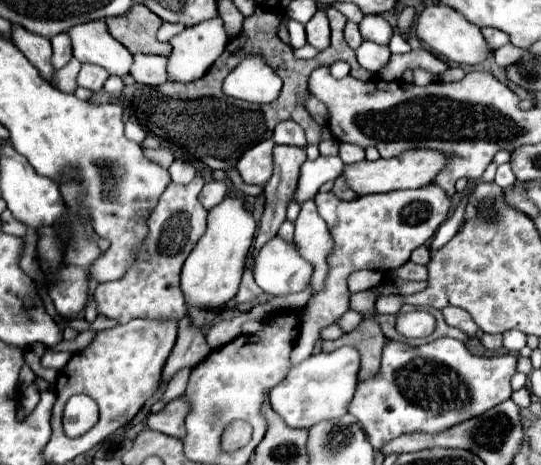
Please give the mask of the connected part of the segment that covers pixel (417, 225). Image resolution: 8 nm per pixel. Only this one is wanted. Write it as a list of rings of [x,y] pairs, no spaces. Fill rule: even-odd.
[[[430,183],[420,189],[406,189],[406,191],[392,191],[392,193],[374,193],[374,195],[360,195],[352,201],[338,199],[332,191],[318,193],[314,197],[318,212],[326,221],[330,235],[334,239],[334,249],[328,257],[328,275],[324,281],[324,289],[318,291],[308,301],[308,323],[300,329],[300,339],[290,355],[290,365],[296,367],[304,359],[308,359],[320,339],[318,333],[322,327],[332,325],[348,311],[348,285],[346,279],[352,271],[358,269],[372,269],[380,273],[388,273],[410,259],[410,253],[424,245],[428,239],[434,237],[438,227],[446,221],[448,211],[452,207],[450,195]]]

